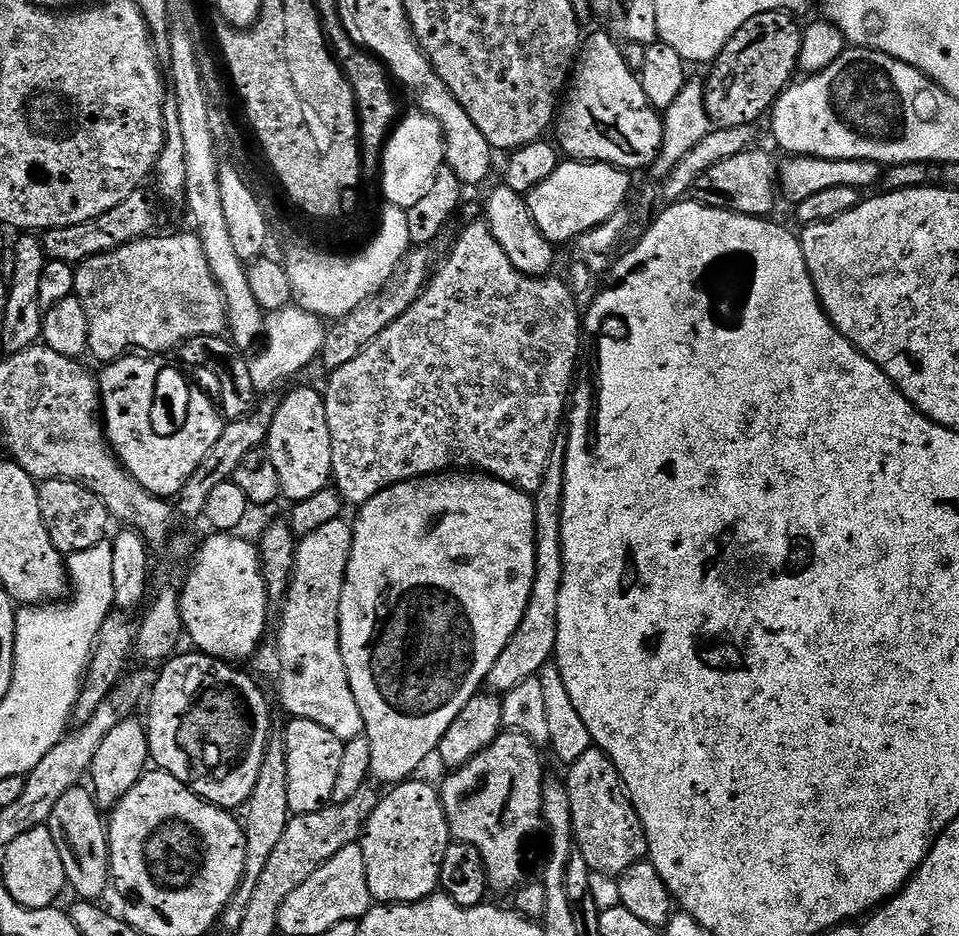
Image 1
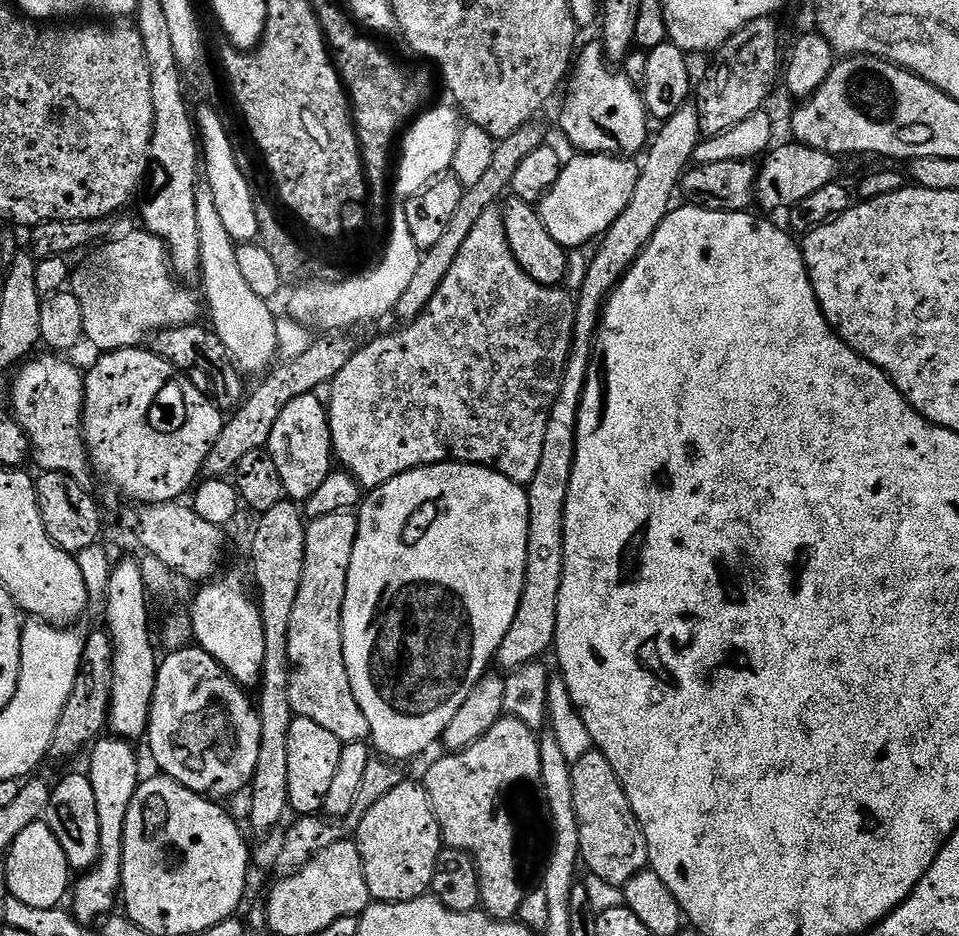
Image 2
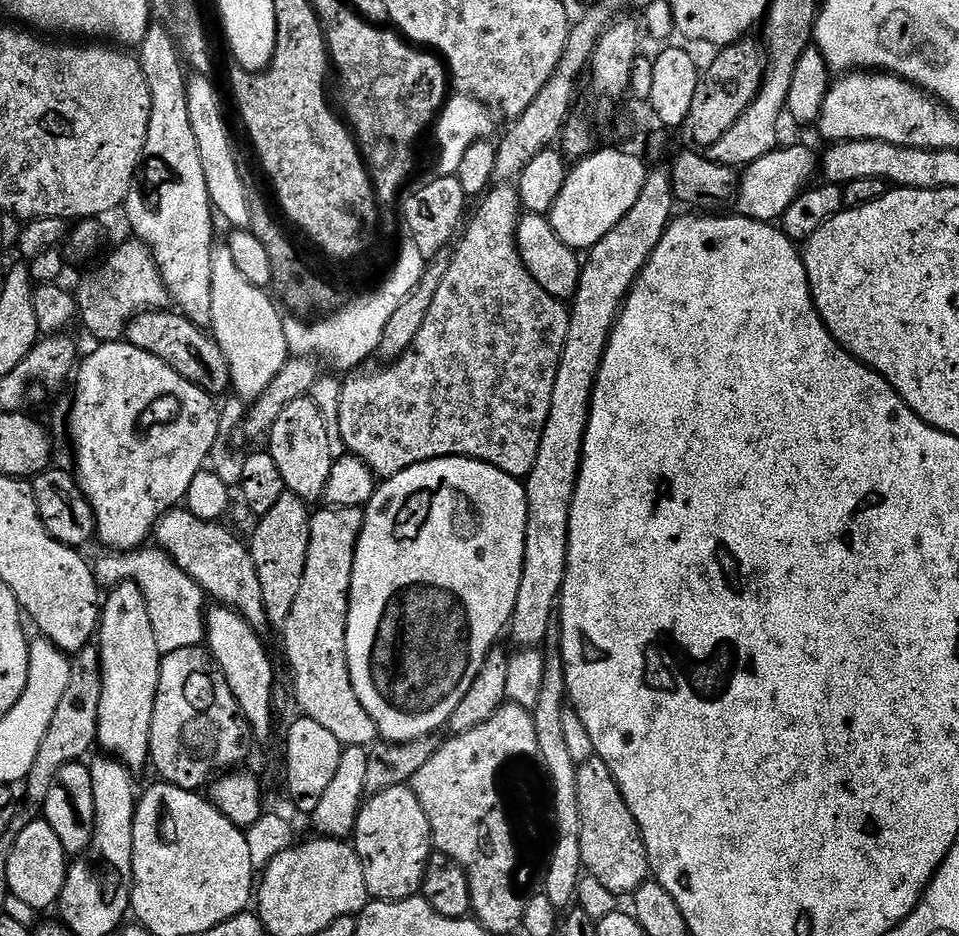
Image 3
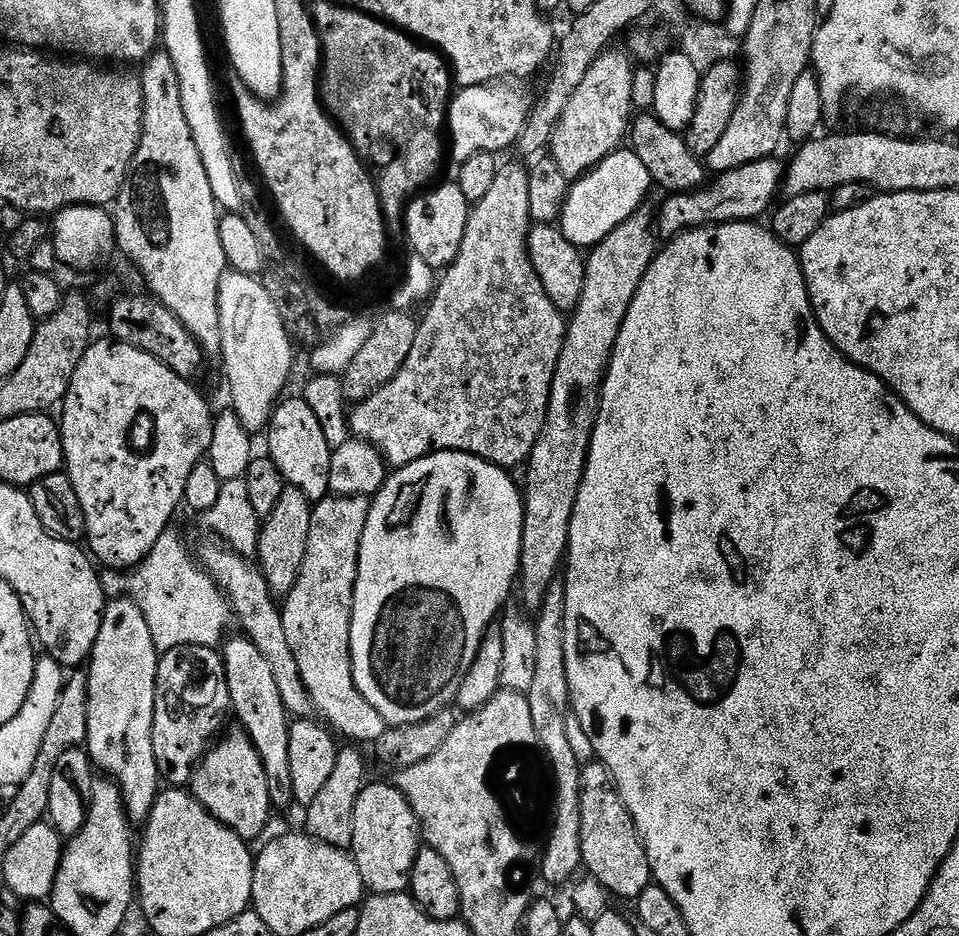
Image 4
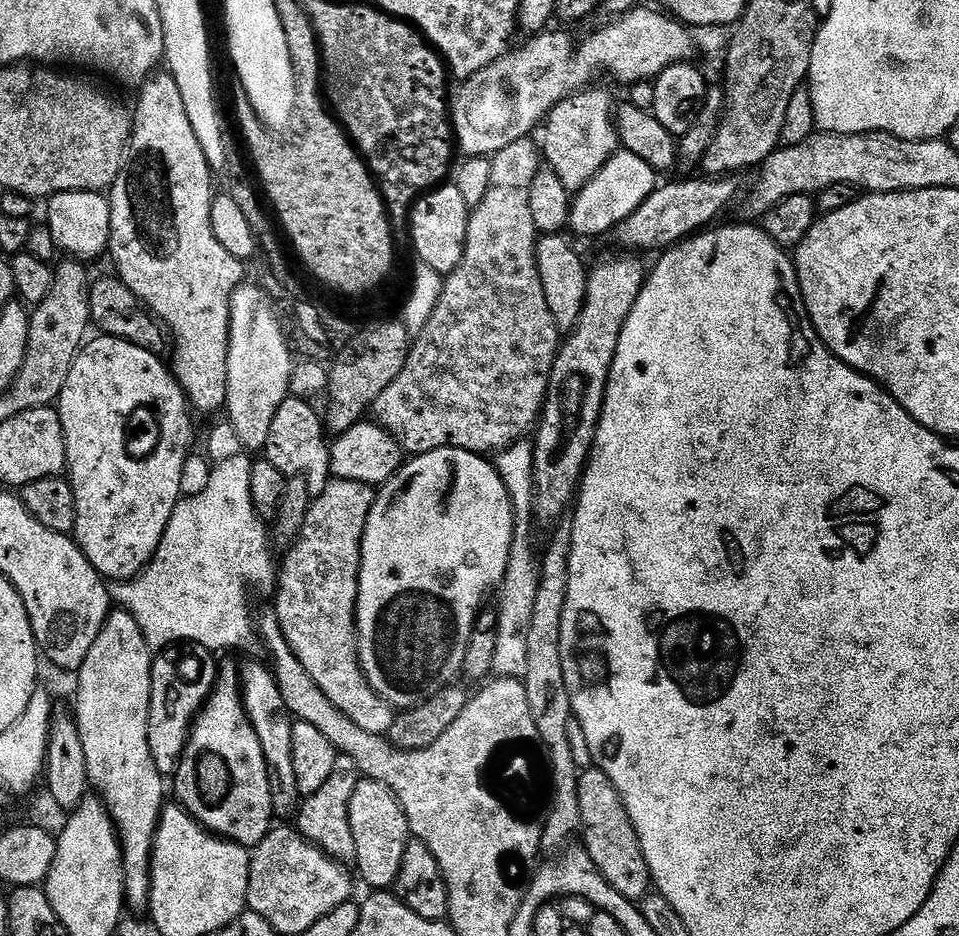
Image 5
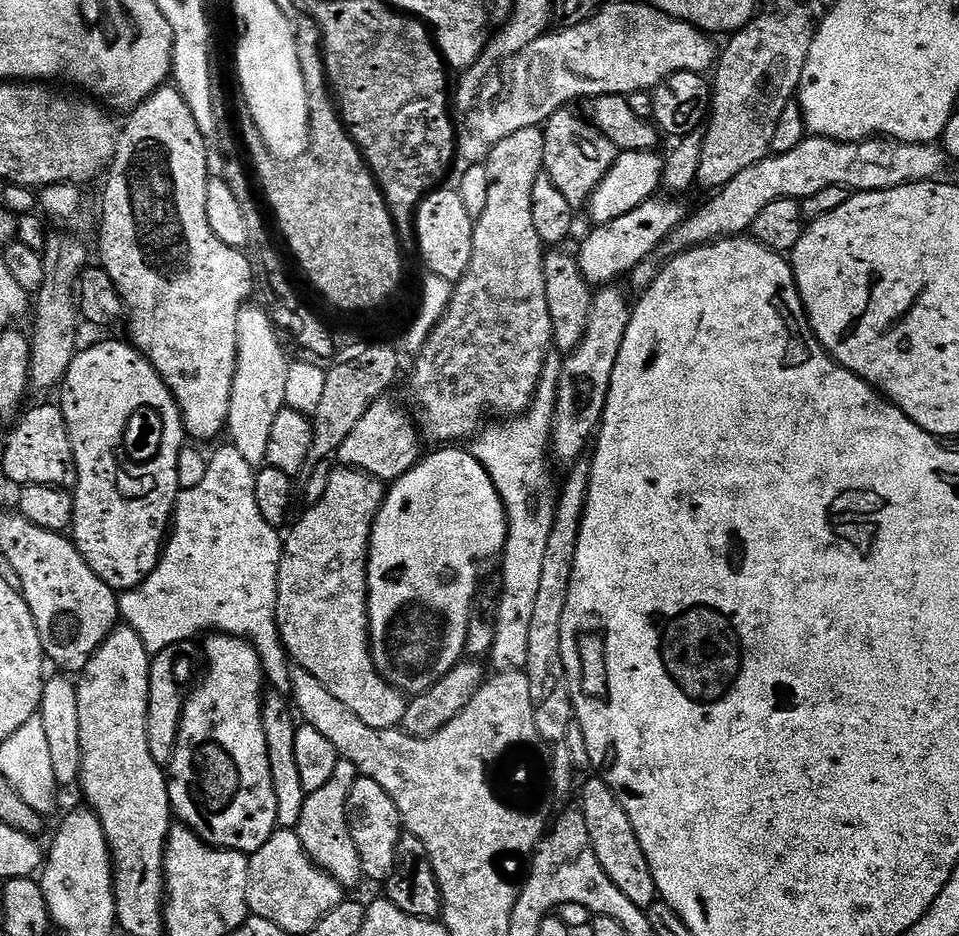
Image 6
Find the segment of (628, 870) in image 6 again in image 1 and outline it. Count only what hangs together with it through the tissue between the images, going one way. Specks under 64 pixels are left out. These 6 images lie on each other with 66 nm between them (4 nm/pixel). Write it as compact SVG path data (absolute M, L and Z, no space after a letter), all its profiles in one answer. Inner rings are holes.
M593 746L567 772L566 787L570 798L575 851L586 858L589 872L619 878L623 872L630 870L630 866L641 863L647 857L648 839L618 770L602 749Z

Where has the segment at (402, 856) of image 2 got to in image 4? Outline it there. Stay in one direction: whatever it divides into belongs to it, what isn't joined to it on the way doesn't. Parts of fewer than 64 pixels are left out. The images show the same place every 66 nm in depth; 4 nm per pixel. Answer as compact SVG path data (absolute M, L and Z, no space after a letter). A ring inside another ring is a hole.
M365 783L362 794L358 794L358 802L354 802L354 838L350 855L356 861L358 874L362 874L362 882L369 893L378 896L407 893L414 858L418 858L422 846L420 819L395 783L372 783Z

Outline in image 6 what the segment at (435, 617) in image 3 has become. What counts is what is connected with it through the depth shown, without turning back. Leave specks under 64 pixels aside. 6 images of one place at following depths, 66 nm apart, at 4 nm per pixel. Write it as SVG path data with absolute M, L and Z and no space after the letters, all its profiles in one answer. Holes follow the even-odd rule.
M444 446L433 456L425 455L387 489L384 503L372 521L366 593L370 659L387 684L409 697L425 692L465 659L466 626L477 599L480 564L491 556L499 557L508 540L508 516L490 474L471 451L460 448Z

